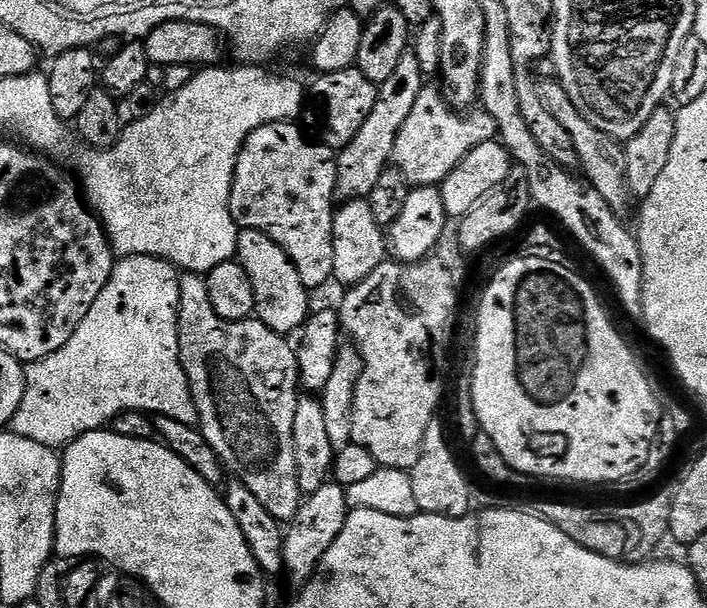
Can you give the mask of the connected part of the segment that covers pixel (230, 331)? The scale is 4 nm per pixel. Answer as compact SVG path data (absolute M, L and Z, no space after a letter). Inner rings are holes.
M180 272L180 285L178 286L178 342L180 343L180 361L184 367L184 373L188 379L188 385L192 391L192 401L200 412L199 429L203 432L206 442L218 454L218 458L224 464L225 469L235 479L240 480L270 510L275 520L287 522L298 514L298 506L302 499L302 493L298 486L298 466L294 466L294 410L298 399L300 385L299 362L296 360L296 348L287 344L285 337L279 332L270 330L270 326L263 324L261 320L249 318L247 320L223 320L214 314L214 306L210 306L210 294L208 293L207 279L199 272Z

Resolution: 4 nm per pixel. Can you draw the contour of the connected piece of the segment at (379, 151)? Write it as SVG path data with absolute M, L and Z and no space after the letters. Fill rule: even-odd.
M412 51L402 54L390 78L378 86L374 110L370 110L370 118L362 122L362 130L354 134L354 142L339 149L336 157L336 194L341 201L367 198L370 190L378 182L384 168L389 167L394 138L398 138L398 130L402 130L402 122L410 115L410 109L418 99L418 94L426 87L426 77L422 66L418 66L418 58Z

